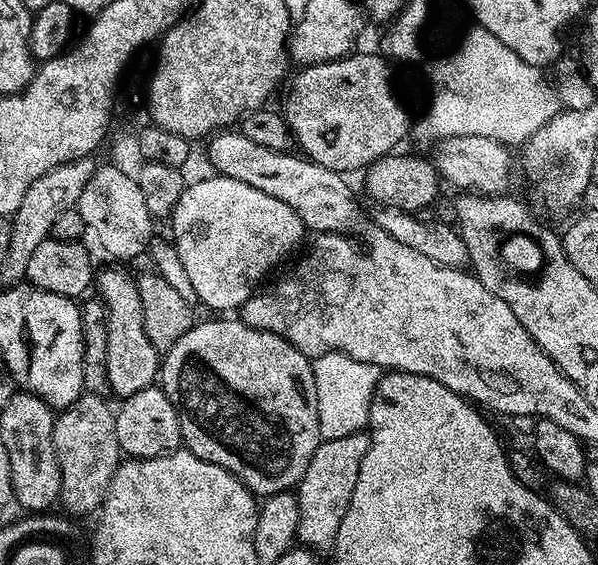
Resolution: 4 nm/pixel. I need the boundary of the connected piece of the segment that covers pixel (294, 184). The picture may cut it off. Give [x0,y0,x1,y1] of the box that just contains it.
[207,128,355,234]

